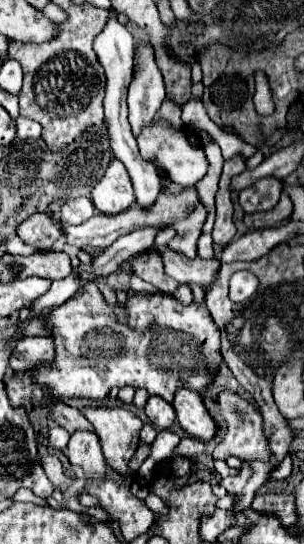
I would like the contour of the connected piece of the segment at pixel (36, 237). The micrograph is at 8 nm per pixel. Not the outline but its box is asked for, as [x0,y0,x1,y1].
[17,213,63,249]

